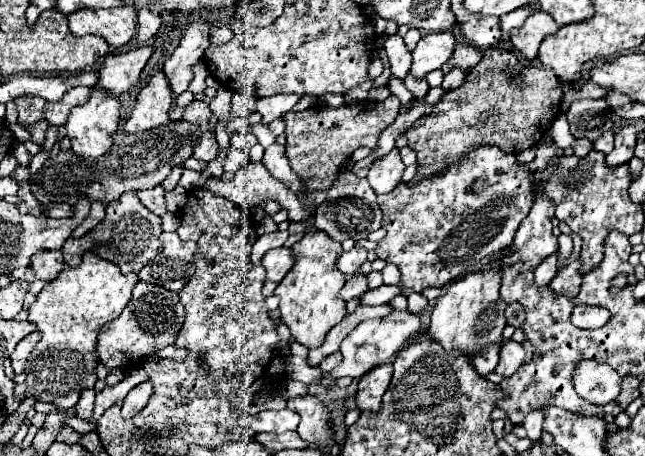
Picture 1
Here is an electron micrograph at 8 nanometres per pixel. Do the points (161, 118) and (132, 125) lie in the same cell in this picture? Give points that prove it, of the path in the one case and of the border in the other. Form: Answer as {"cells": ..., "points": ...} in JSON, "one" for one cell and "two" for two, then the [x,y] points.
{"cells":"one","points":[[141,121]]}

